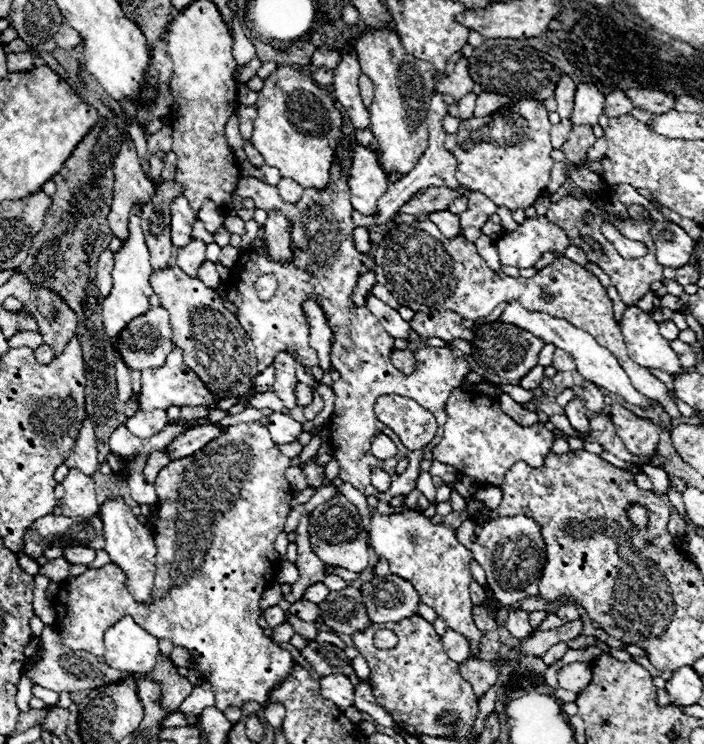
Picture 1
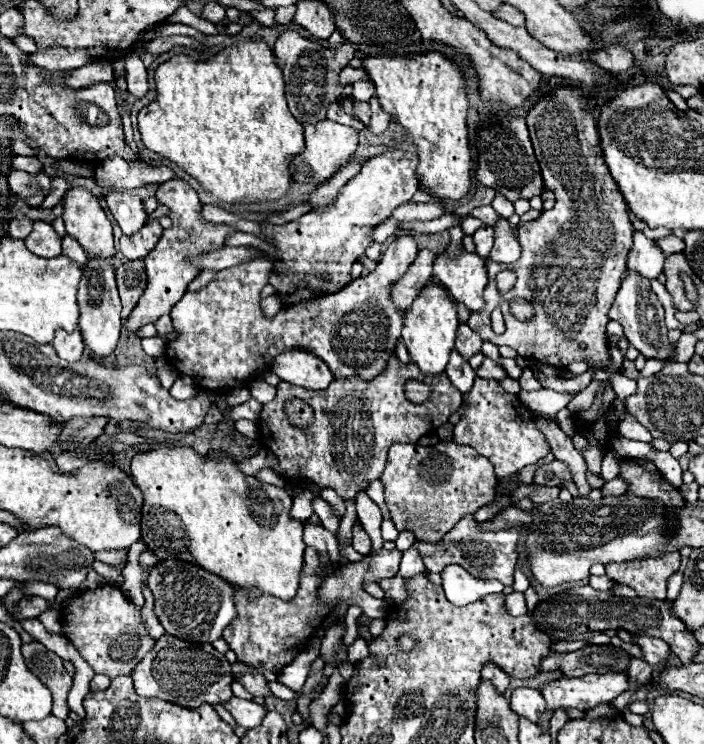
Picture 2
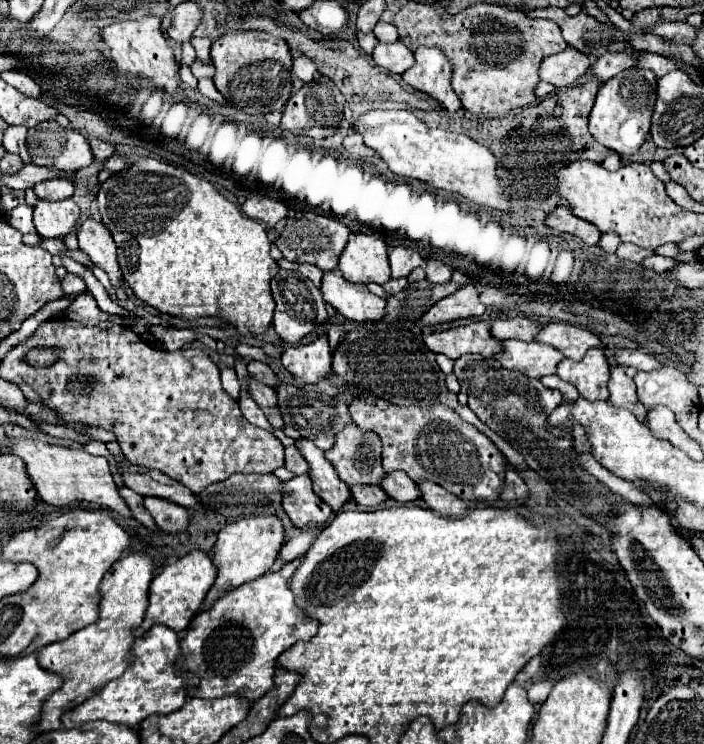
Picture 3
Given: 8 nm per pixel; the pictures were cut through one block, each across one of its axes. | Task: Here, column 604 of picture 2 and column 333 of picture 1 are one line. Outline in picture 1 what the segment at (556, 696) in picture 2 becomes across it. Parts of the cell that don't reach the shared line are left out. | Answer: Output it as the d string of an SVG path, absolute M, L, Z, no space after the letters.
M332 674L320 678L320 688L322 696L326 700L332 700L340 710L346 710L348 706L354 704L354 686L350 678L344 674Z

